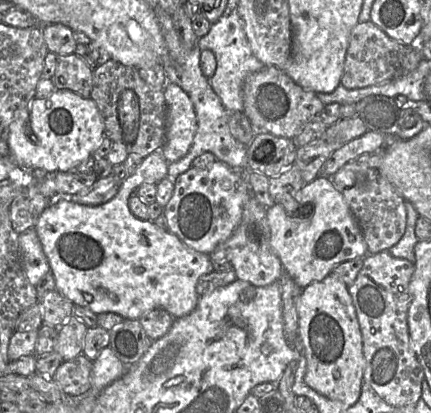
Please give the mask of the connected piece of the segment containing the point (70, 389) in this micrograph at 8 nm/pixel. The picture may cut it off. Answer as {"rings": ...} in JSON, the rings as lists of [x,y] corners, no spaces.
{"rings":[[[83,353],[64,361],[53,378],[65,396],[80,396],[86,393],[91,382],[93,362]]]}

